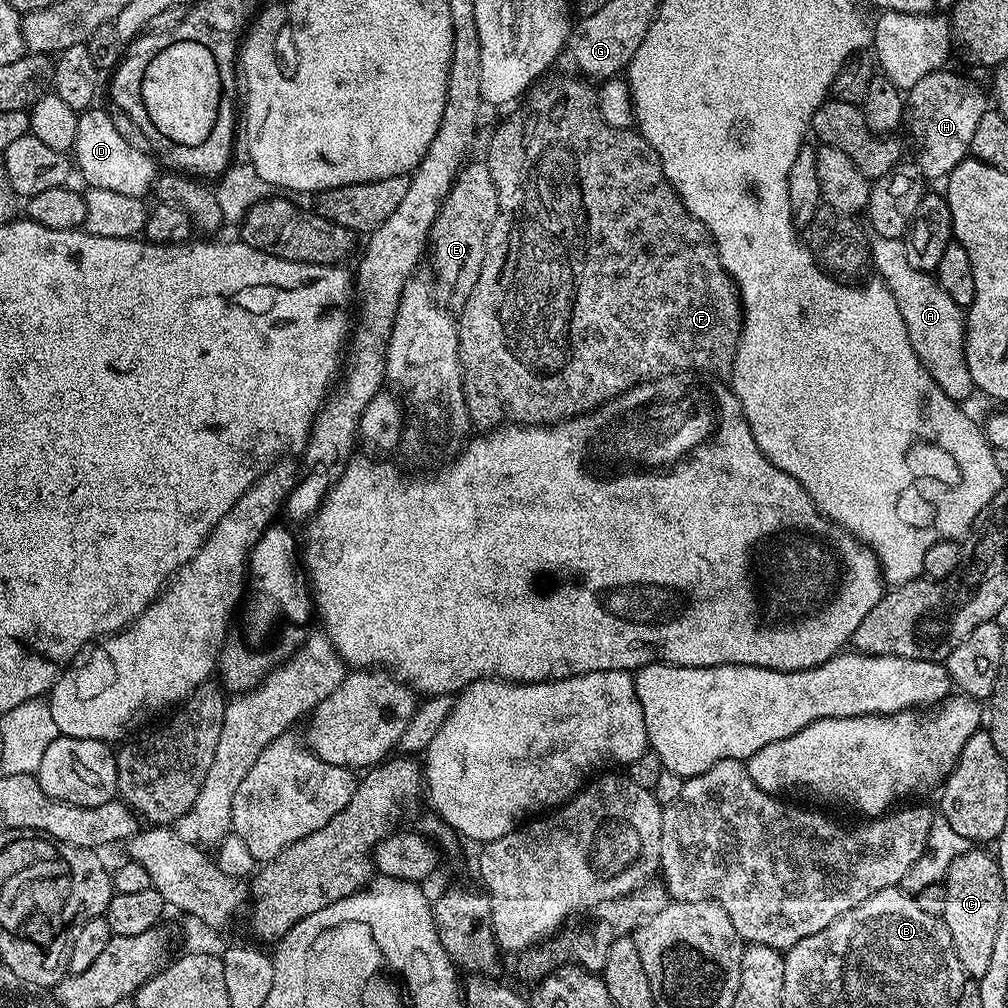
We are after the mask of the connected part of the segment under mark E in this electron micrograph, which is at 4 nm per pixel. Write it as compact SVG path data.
M467 163L443 200L430 233L430 271L435 277L435 287L439 295L448 296L449 305L464 305L470 290L474 290L474 282L478 282L478 274L482 270L488 231L497 214L498 190L494 190L494 178L490 178L487 163Z

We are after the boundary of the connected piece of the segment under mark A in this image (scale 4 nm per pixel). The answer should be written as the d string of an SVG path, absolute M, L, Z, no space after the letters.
M872 232L868 236L868 250L871 267L876 267L875 275L888 287L890 294L894 294L894 302L898 302L902 322L906 322L910 346L914 346L920 365L928 371L930 378L934 378L934 382L938 382L938 386L942 386L945 395L964 402L974 392L964 353L965 313L958 302L942 290L935 275L910 266L903 239L882 238L882 234Z

